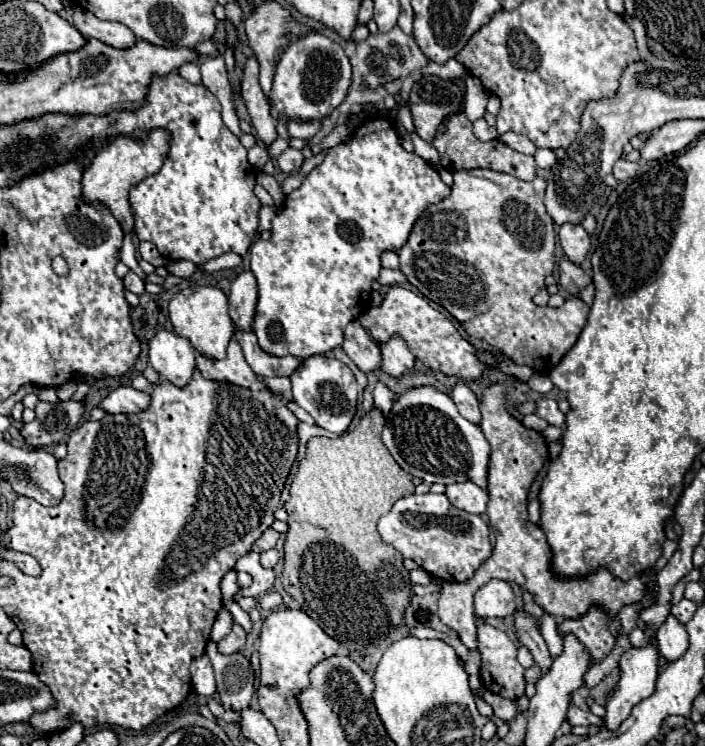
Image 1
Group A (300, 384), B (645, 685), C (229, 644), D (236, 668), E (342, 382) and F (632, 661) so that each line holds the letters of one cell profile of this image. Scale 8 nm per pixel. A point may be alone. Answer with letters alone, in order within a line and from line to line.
A E
B F
C
D

